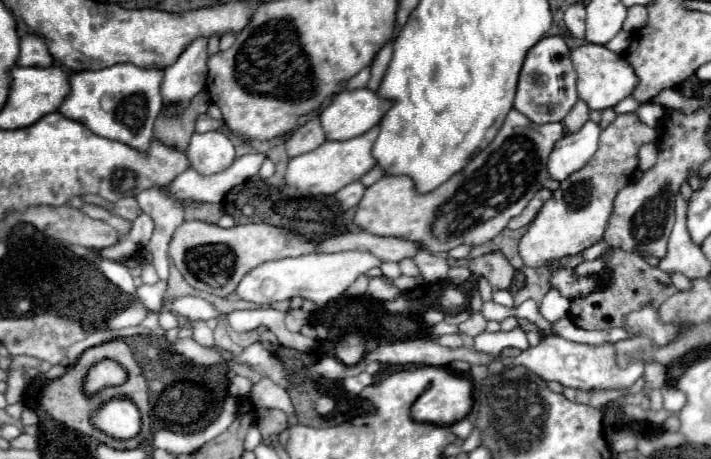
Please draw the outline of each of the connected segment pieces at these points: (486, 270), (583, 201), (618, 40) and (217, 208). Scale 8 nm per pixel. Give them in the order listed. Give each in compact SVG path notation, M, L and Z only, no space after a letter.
M493 252L493 254L487 254L483 258L473 260L469 264L469 270L487 278L493 290L507 290L511 286L513 274L515 274L511 264L499 252Z
M619 114L617 120L601 132L599 148L593 154L593 158L581 170L577 170L573 176L569 176L567 180L561 182L561 186L553 192L553 196L545 202L545 206L541 208L537 218L531 222L529 230L523 234L521 242L519 242L521 260L531 268L541 268L541 266L549 266L553 262L559 262L565 256L575 256L575 254L583 252L585 248L593 246L595 242L599 242L603 238L603 230L607 226L607 218L611 214L615 194L631 182L633 172L637 170L639 146L645 142L653 142L653 140L655 140L655 130L641 124L635 114Z
M621 30L621 32L619 32L615 38L611 38L605 46L607 46L611 52L615 52L615 54L623 54L623 52L627 50L627 46L629 46L629 40L631 40L629 32Z
M201 204L201 206L187 206L185 220L203 220L215 224L223 216L221 204Z

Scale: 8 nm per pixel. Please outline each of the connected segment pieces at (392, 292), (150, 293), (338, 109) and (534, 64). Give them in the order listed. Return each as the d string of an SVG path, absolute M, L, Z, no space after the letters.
M371 278L371 286L367 288L367 296L377 300L395 300L399 294L401 292L393 284L383 282L381 278Z
M157 284L157 286L141 286L137 288L137 298L141 298L145 302L145 306L149 310L159 310L159 302L163 298L163 292L165 292L165 284Z
M367 88L341 92L319 116L325 138L351 140L355 136L361 136L379 124L389 106L389 100L381 100Z
M547 36L527 52L527 58L519 74L519 86L517 86L513 108L525 114L535 124L561 122L579 100L575 82L577 82L577 74L569 60L569 48L565 40L561 36Z

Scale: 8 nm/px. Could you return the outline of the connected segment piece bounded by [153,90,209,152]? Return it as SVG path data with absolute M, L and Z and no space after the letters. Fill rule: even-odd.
M203 90L191 100L189 108L183 114L167 116L165 112L161 112L161 116L155 122L155 134L153 134L155 140L167 144L169 148L185 152L193 136L193 122L199 114L207 112L207 106L209 106L209 94L207 90Z

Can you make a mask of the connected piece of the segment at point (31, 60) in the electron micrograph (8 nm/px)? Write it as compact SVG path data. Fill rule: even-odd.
M23 36L21 38L21 52L19 52L19 66L37 66L37 68L47 68L53 64L53 58L45 46L45 42L37 36Z

